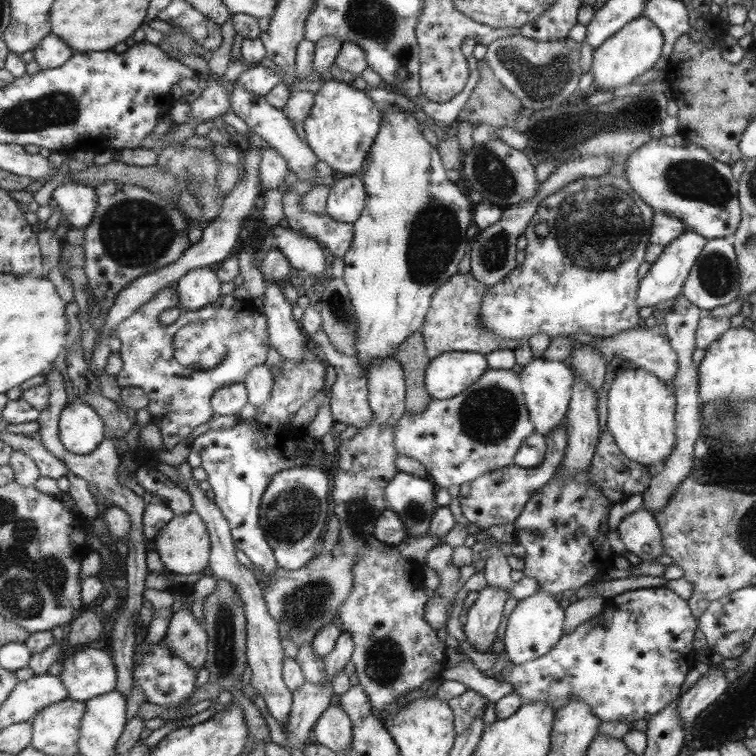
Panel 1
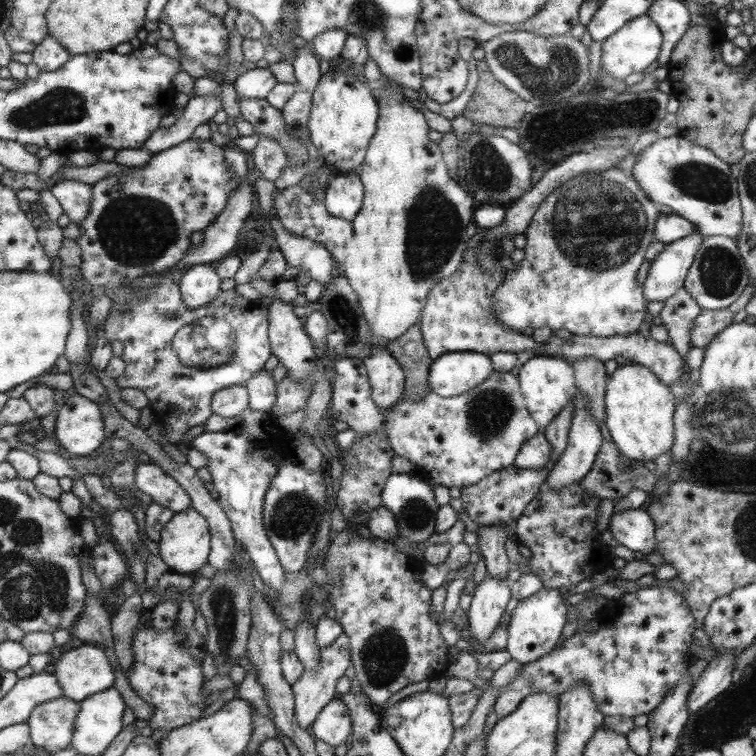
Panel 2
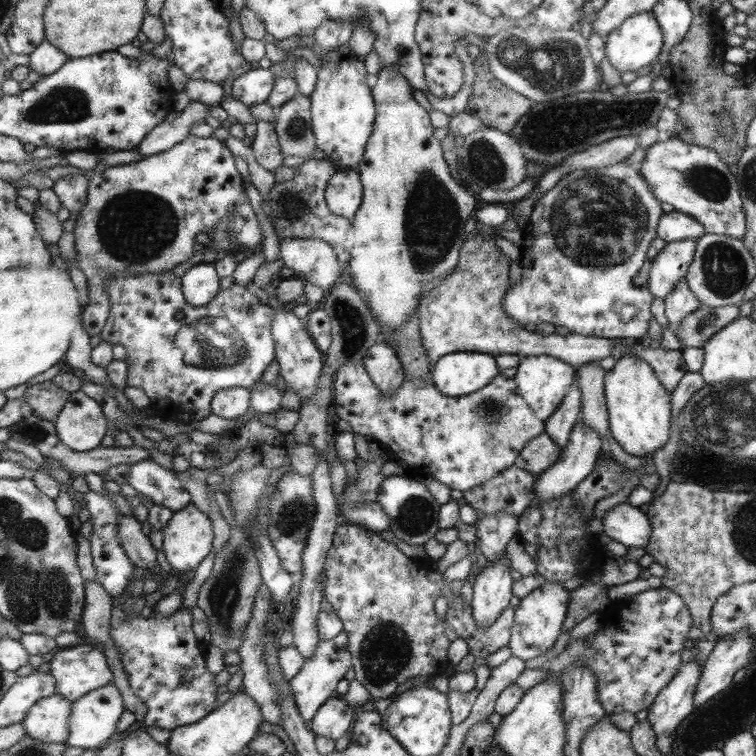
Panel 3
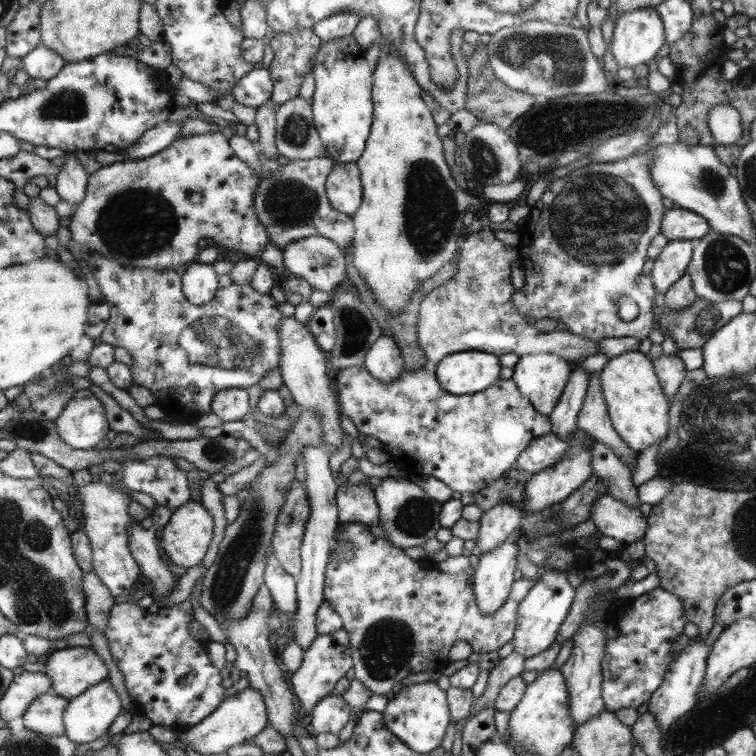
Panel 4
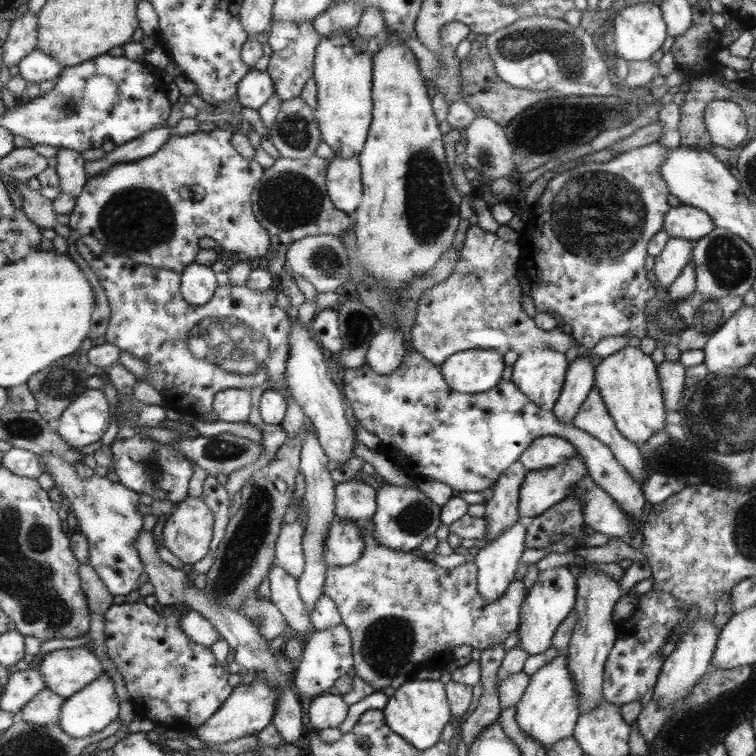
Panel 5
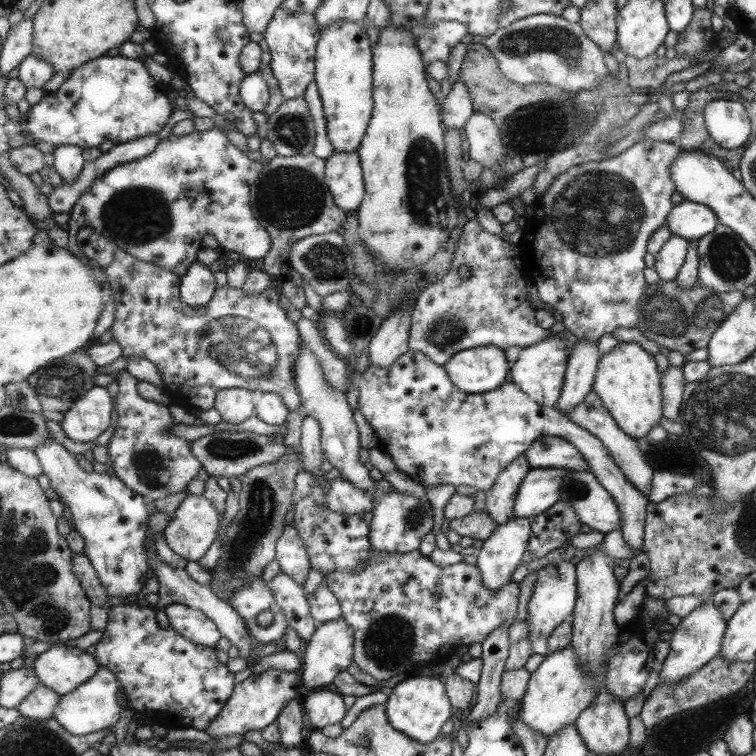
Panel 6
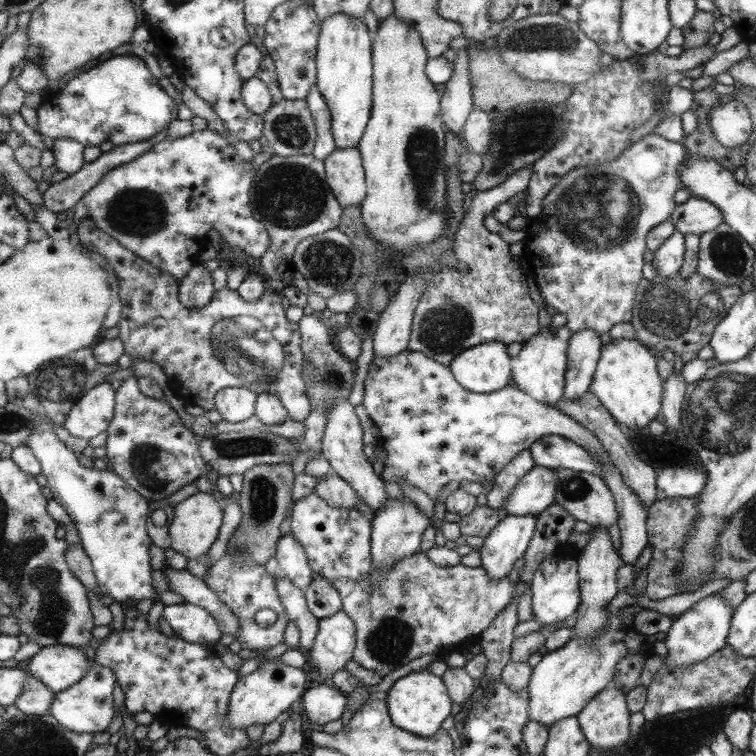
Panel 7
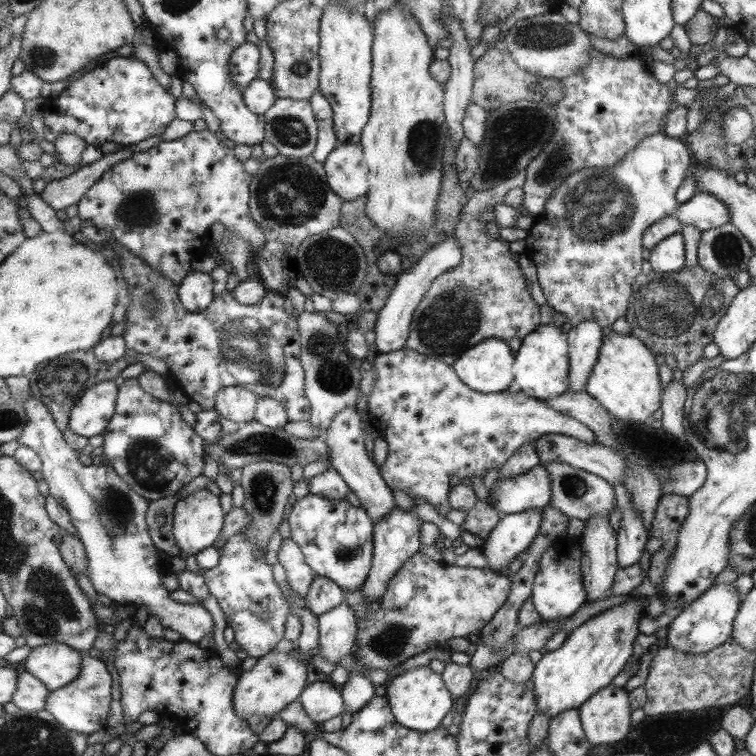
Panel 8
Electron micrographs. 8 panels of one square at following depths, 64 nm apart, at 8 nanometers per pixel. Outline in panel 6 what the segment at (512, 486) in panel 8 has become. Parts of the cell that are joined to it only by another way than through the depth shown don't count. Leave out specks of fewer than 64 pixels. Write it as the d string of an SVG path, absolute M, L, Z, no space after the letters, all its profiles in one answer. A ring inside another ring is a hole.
M532 468L518 488L514 512L517 518L534 518L542 515L548 508L554 507L560 502L560 488L563 486L565 474L572 471L563 468Z

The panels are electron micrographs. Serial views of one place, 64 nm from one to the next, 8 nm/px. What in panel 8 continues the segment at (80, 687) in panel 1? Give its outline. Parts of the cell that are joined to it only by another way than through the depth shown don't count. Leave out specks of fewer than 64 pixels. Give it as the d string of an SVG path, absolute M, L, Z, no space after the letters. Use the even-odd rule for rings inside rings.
M50 643L32 648L25 666L54 693L79 678L83 662L80 650L67 644Z

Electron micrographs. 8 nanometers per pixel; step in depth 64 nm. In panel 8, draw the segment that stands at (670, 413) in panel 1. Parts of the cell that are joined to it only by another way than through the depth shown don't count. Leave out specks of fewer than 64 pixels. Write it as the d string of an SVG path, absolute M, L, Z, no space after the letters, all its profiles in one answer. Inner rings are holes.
M610 333L603 338L598 361L593 368L585 391L612 416L624 421L646 422L660 408L663 394L658 364L654 366L654 354L639 337Z

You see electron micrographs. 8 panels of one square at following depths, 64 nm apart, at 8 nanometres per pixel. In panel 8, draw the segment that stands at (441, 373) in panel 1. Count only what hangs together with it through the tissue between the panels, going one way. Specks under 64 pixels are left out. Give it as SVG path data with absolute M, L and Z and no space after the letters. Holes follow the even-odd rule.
M492 337L464 352L453 368L464 384L476 392L490 394L507 390L515 378L514 364L511 346Z

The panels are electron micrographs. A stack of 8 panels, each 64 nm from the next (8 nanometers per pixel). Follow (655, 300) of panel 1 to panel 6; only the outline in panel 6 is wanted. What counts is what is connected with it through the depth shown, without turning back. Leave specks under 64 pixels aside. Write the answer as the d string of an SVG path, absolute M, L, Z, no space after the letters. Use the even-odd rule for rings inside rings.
M672 235L655 256L655 269L662 281L674 281L687 260L689 241Z

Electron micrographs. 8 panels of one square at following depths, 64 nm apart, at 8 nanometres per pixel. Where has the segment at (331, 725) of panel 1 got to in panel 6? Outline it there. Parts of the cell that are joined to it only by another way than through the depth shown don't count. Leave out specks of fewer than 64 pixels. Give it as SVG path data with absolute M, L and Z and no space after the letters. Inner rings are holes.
M331 688L312 691L306 696L305 706L306 716L317 730L339 724L347 715L343 695Z

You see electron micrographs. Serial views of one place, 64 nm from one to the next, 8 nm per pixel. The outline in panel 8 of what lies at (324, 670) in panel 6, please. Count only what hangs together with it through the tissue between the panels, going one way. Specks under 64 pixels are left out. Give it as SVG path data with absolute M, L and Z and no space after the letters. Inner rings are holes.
M345 600L336 608L318 616L319 620L319 654L330 664L338 665L338 662L353 652L357 640L359 620L353 615Z

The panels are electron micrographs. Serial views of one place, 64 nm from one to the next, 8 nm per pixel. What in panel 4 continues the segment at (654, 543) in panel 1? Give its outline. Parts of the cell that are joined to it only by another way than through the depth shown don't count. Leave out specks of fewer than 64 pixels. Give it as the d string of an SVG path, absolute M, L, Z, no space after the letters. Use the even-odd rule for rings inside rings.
M606 494L593 504L590 520L598 527L599 536L610 536L627 546L645 537L645 512L644 508L630 508L626 503Z

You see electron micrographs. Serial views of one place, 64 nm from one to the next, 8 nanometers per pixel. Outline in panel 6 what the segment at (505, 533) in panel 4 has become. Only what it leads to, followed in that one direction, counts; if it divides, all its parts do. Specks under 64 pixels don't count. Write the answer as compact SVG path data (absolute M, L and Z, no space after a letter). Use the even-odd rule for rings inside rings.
M520 455L499 475L495 486L489 490L485 511L491 515L497 527L517 518L514 512L516 495L530 469L525 456Z

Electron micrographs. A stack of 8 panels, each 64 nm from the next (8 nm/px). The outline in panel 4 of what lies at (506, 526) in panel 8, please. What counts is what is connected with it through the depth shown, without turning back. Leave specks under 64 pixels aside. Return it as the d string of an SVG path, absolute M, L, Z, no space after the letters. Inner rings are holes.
M521 529L515 530L514 534L498 548L490 552L482 552L482 555L474 561L473 592L475 593L475 600L478 601L479 611L483 614L495 614L507 603L509 596L511 596L511 587L515 582L514 570L516 570L517 563L517 542L515 540L522 534Z

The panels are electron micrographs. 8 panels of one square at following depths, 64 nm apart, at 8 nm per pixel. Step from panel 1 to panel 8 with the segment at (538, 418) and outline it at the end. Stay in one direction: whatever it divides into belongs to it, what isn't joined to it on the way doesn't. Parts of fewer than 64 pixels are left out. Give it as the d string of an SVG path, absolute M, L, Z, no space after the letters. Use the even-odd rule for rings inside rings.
M543 324L521 340L521 348L515 354L514 375L520 385L520 391L539 401L556 398L568 390L570 375L570 342L561 327Z

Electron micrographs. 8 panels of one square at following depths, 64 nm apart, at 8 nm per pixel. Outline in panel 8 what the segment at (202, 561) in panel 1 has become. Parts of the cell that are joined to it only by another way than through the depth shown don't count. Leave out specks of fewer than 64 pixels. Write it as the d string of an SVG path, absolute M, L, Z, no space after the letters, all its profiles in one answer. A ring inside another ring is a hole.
M203 489L179 499L173 511L176 546L187 555L210 548L221 534L224 510L219 496Z

